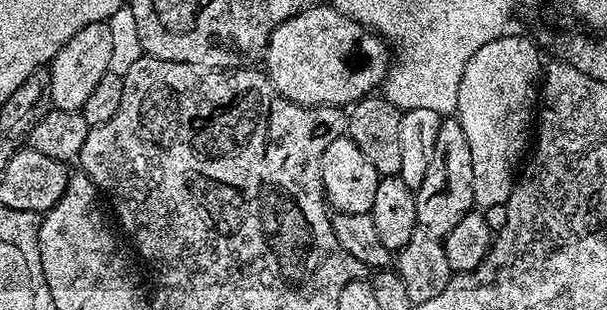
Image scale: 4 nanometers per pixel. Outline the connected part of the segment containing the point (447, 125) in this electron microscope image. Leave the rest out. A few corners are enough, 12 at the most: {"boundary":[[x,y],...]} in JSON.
{"boundary":[[440,120],[414,190],[418,228],[445,238],[472,212],[473,155],[462,120]]}

